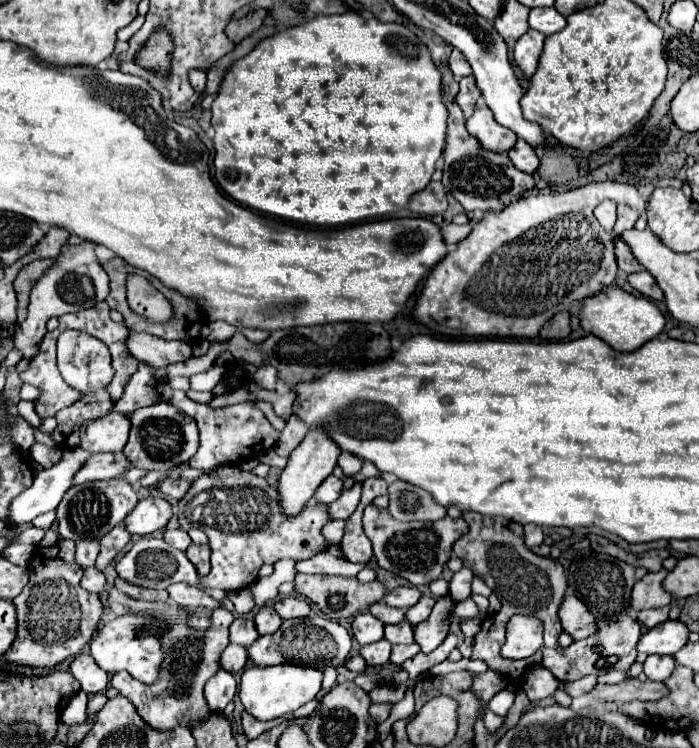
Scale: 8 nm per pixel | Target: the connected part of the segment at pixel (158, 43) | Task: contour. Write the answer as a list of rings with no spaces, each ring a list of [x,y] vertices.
[[[158,30],[150,36],[146,48],[142,48],[136,56],[136,62],[156,70],[160,76],[166,76],[166,66],[170,66],[170,54],[172,54],[172,38],[164,32]]]

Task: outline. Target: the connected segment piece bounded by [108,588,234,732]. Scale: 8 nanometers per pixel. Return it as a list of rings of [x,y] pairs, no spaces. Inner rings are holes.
[[[116,588],[108,592],[108,604],[116,616],[126,616],[130,612],[142,612],[146,616],[152,614],[154,620],[160,622],[162,632],[166,632],[162,634],[162,644],[180,644],[180,650],[164,650],[166,660],[162,662],[162,676],[158,676],[154,684],[142,684],[134,680],[128,672],[114,674],[110,684],[118,688],[118,692],[136,706],[142,720],[146,720],[146,724],[150,724],[154,730],[168,732],[176,726],[194,728],[202,724],[212,714],[204,698],[204,684],[220,670],[218,658],[222,650],[228,646],[228,626],[234,620],[232,612],[228,612],[222,606],[212,610],[210,628],[206,632],[194,632],[188,624],[190,612],[174,604],[154,604],[144,600],[132,600],[126,594],[118,592]]]

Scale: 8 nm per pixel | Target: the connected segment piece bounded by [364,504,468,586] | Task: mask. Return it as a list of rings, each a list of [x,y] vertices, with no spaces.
[[[370,504],[364,510],[364,532],[372,542],[380,568],[386,568],[406,578],[410,584],[420,586],[440,578],[446,562],[450,560],[452,544],[468,532],[468,524],[462,518],[454,520],[450,516],[436,522],[400,522],[392,518],[388,510]]]

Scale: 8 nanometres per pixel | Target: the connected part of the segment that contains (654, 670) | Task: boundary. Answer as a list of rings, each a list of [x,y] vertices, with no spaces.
[[[648,656],[644,662],[644,674],[648,676],[648,680],[662,682],[670,676],[674,666],[676,666],[676,660],[672,656]]]

